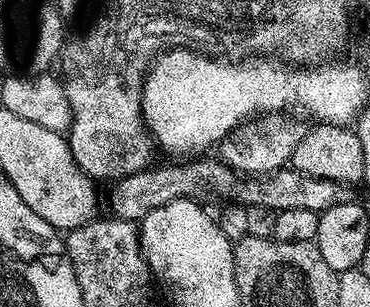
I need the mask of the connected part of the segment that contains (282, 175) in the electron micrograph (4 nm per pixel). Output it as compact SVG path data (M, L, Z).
M200 156L186 163L178 162L175 163L178 164L176 166L149 166L142 171L117 179L110 194L110 208L113 211L111 213L117 219L140 222L152 210L167 202L194 198L200 196L203 191L228 198L224 200L246 208L252 205L264 206L273 212L304 209L321 214L334 205L348 204L352 200L349 187L335 184L330 180L314 179L290 166L285 166L269 175L239 178L237 173L223 161L208 157Z

